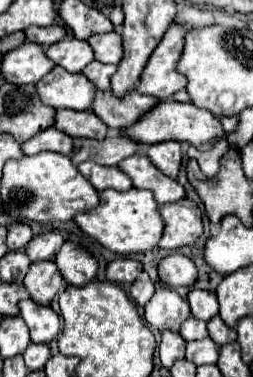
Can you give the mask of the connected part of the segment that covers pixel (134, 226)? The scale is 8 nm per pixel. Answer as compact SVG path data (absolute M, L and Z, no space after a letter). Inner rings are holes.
M106 189L100 193L100 205L88 213L76 215L76 223L84 233L88 233L100 245L118 255L150 251L158 247L158 239L162 237L164 231L160 207L154 199L154 193L146 189L130 189L130 191Z

